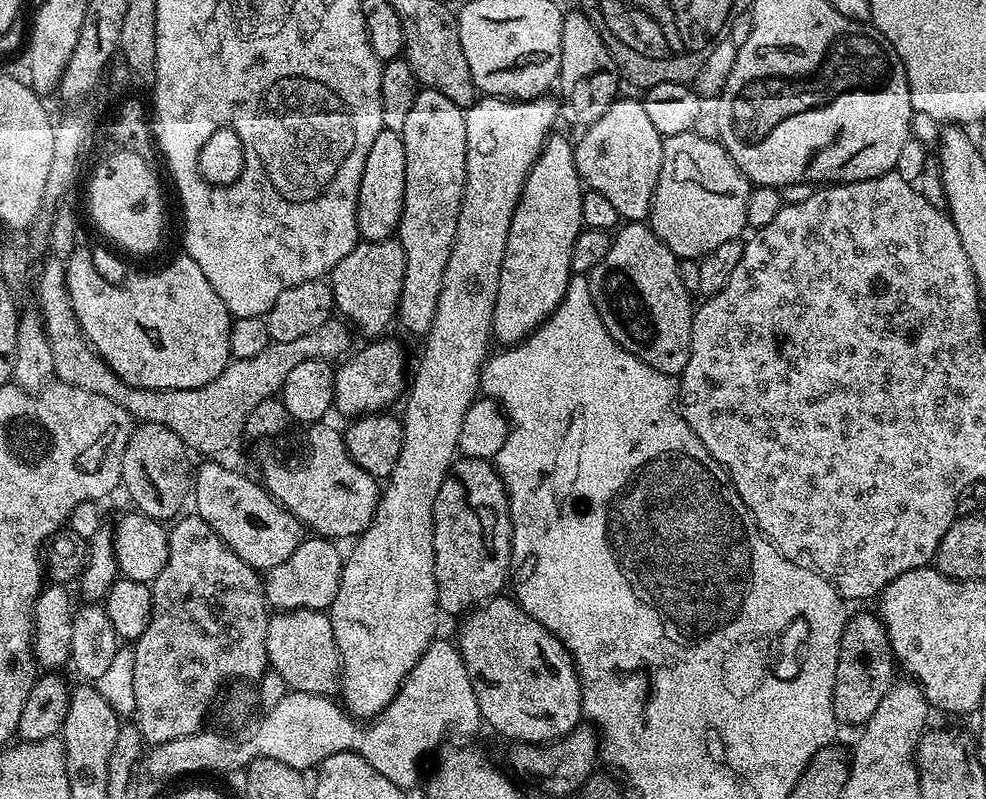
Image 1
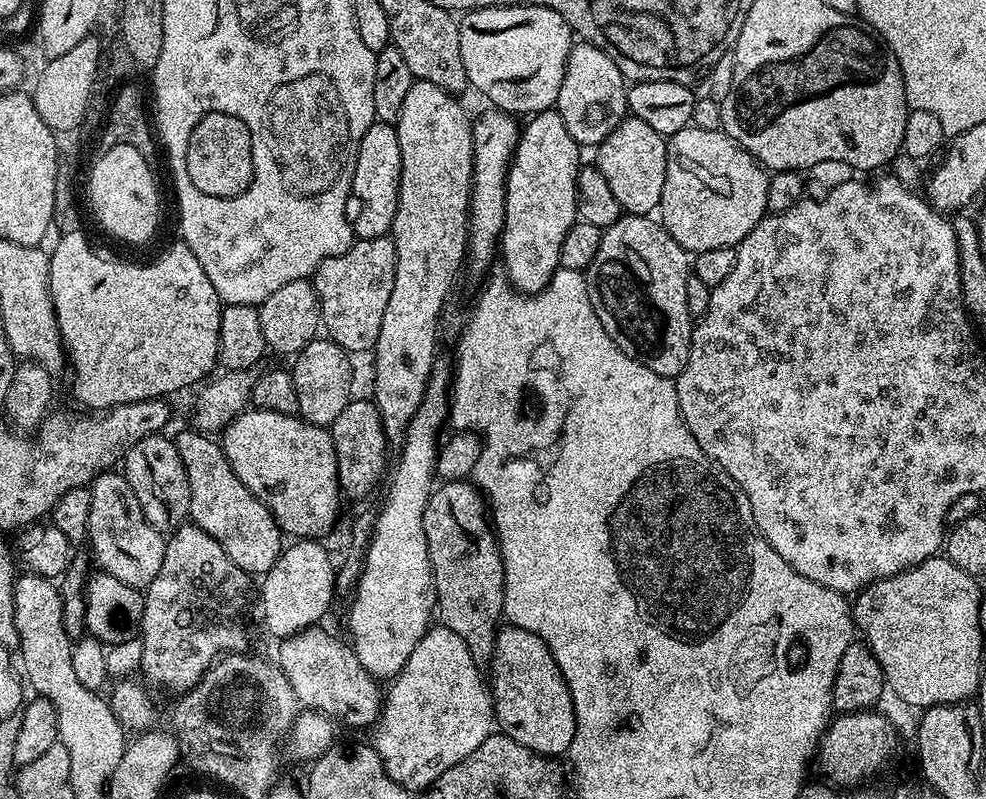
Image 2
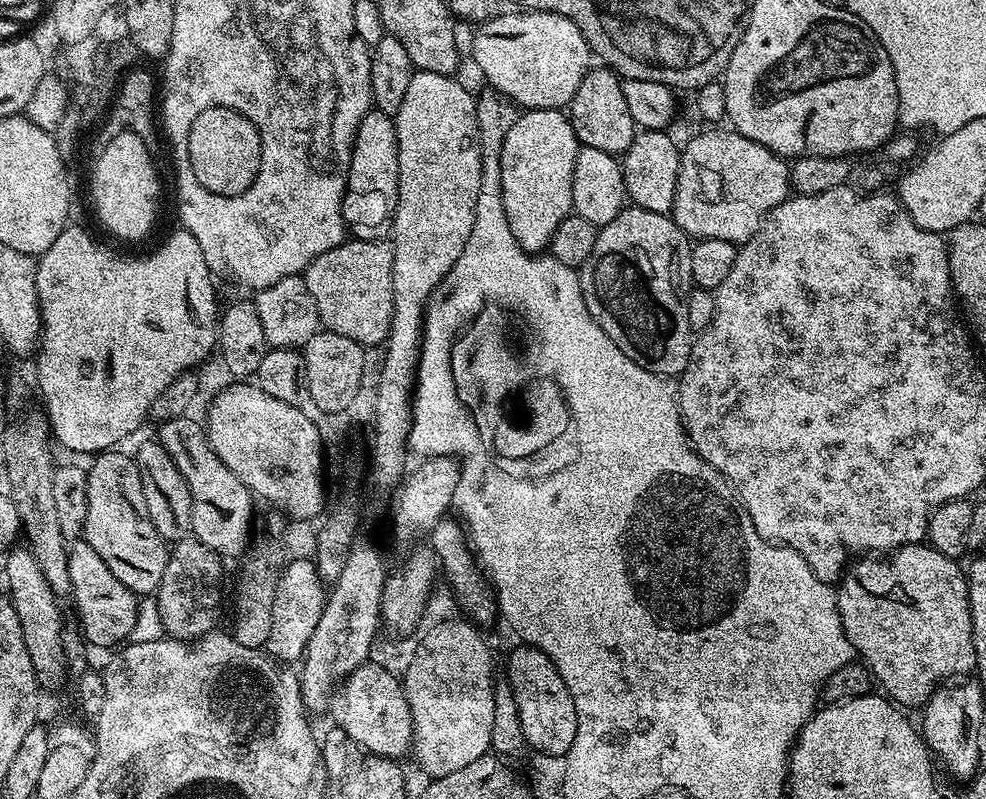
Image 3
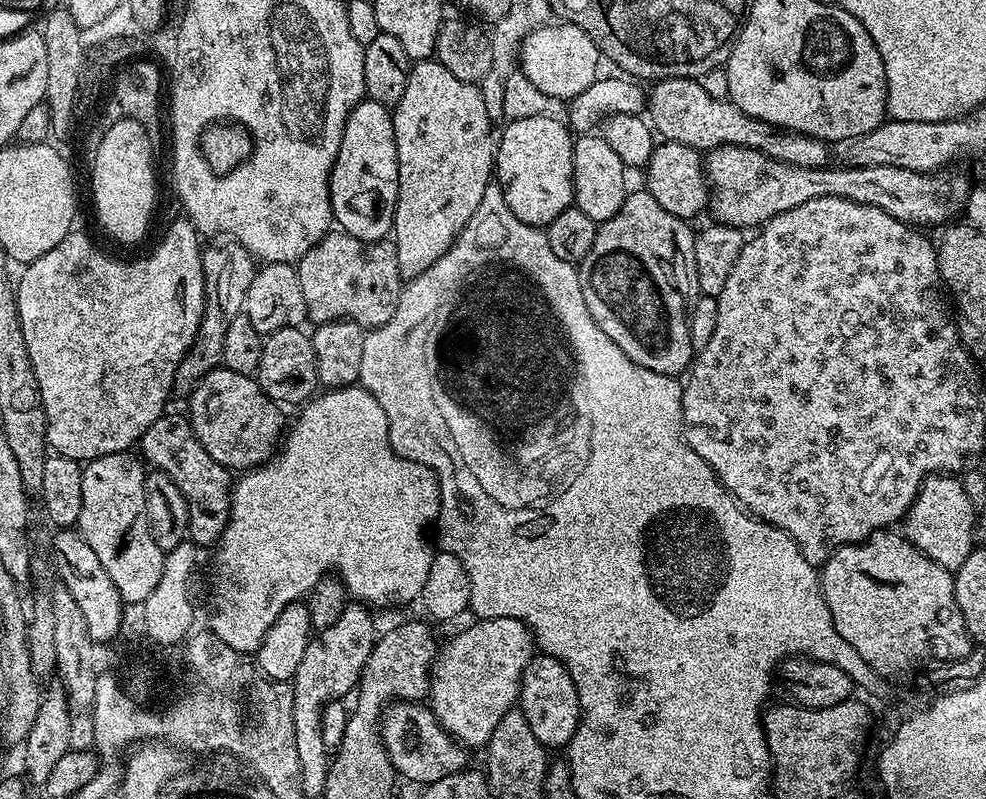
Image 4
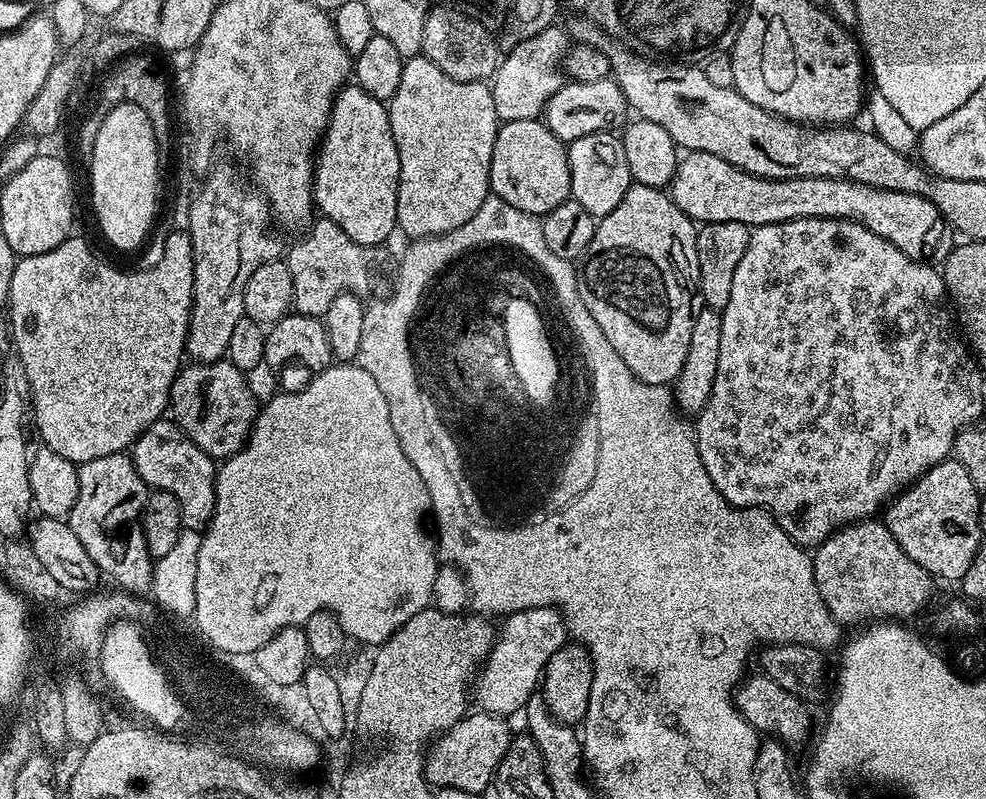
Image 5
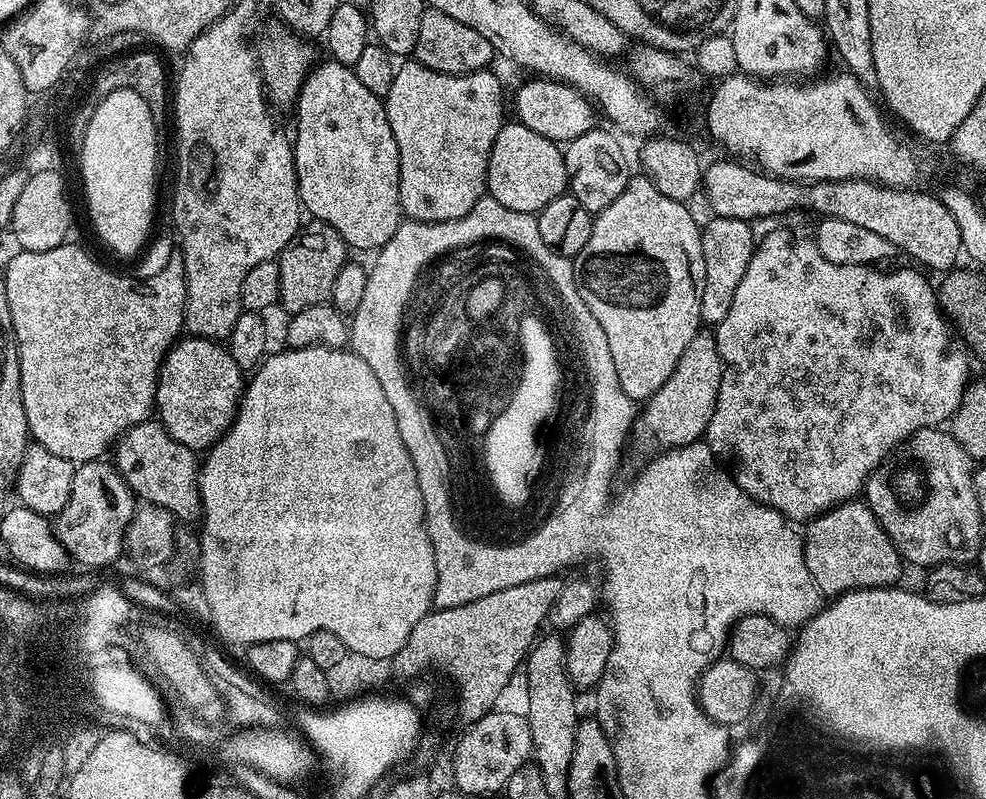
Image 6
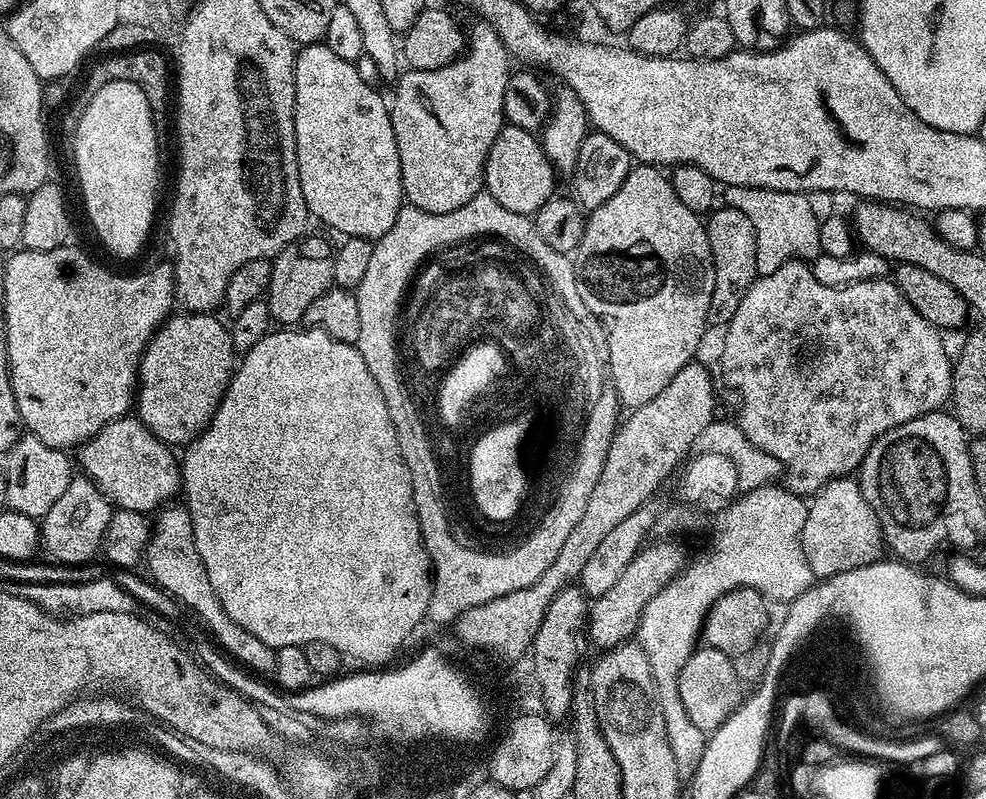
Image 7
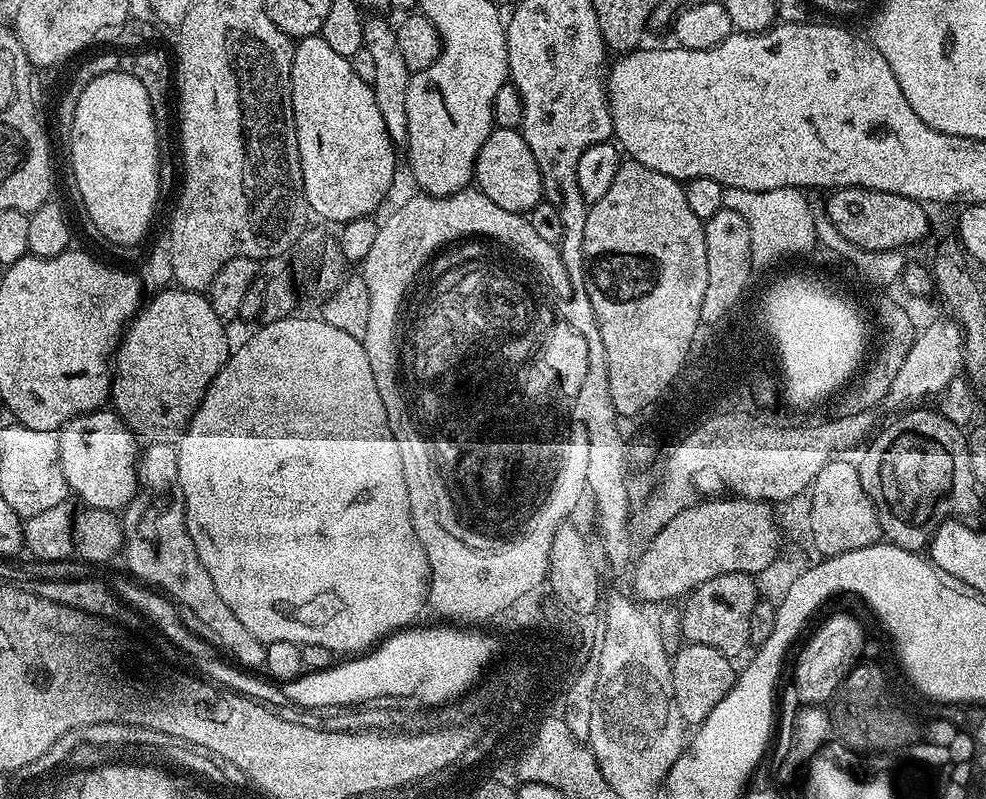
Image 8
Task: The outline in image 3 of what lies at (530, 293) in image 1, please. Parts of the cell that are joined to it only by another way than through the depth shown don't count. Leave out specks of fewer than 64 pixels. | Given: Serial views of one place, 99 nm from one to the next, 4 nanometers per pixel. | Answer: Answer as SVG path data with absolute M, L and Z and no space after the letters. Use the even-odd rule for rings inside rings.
M530 108L521 111L508 127L500 155L502 194L508 225L525 252L543 253L554 238L554 230L558 230L558 222L562 222L562 218L572 212L572 183L577 151L578 141L572 129L572 121L561 109Z

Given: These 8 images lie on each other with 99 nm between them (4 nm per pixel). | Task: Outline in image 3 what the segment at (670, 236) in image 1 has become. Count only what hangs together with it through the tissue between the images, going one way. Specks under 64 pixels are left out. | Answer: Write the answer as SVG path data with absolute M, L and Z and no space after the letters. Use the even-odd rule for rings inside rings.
M735 130L700 132L680 153L678 186L674 194L673 220L693 241L718 238L734 245L745 244L760 223L790 196L789 161L775 156L766 146Z

